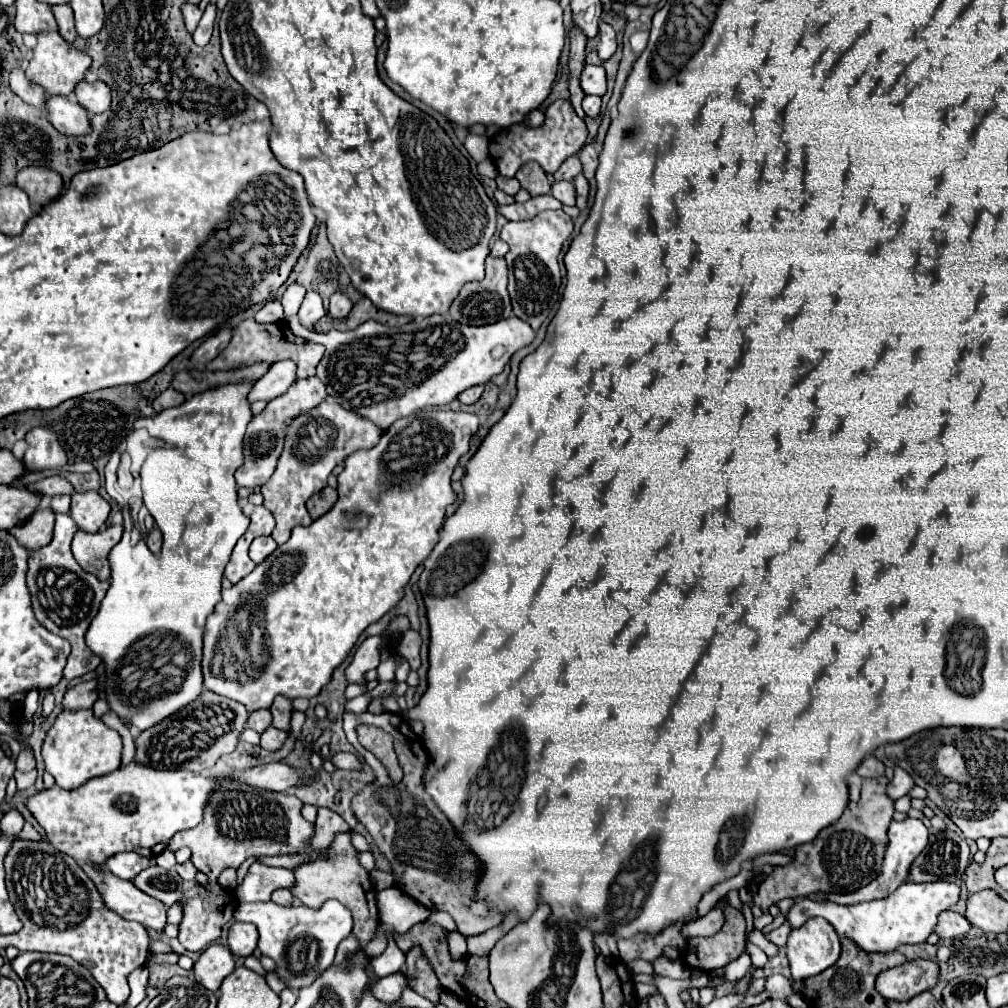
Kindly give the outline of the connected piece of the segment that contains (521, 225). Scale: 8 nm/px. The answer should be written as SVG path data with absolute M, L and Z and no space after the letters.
M543 211L527 221L507 221L501 229L501 239L509 245L505 261L509 265L509 295L513 313L519 319L527 321L535 331L559 303L561 273L557 257L571 233L573 223L569 215L565 215L565 211Z

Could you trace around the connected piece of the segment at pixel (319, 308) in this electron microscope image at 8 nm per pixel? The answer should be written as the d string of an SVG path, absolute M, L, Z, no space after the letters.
M309 291L309 293L305 295L305 301L303 301L301 309L299 309L299 321L301 321L301 325L303 325L305 329L313 331L313 325L315 325L323 315L325 315L325 309L323 309L321 297L319 297L315 291Z

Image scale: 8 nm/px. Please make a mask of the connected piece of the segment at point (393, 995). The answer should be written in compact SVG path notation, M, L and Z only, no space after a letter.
M397 971L397 973L391 973L387 975L385 979L379 979L379 983L371 985L369 989L373 991L373 995L381 1001L387 1001L387 1003L393 1003L393 1001L399 1001L401 993L405 989L409 989L411 985L411 979L405 971Z

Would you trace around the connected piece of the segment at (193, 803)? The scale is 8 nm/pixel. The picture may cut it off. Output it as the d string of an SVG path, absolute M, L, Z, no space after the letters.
M129 763L123 769L87 781L79 789L65 791L57 785L43 789L27 801L27 807L57 851L71 855L75 861L95 861L103 865L121 851L137 851L143 857L155 857L165 851L177 831L191 829L203 821L207 799L211 799L219 783L227 779L269 791L285 791L287 787L307 781L303 771L295 771L285 763L265 763L207 777L191 771L157 771Z

